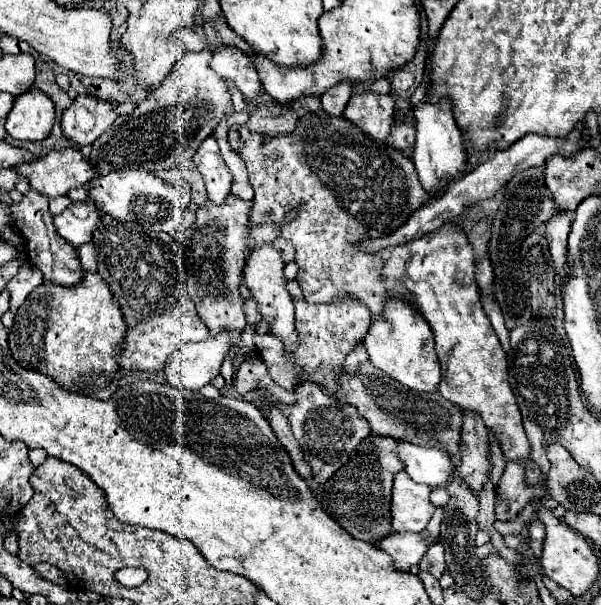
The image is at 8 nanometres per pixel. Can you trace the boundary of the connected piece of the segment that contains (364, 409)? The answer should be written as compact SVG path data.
M370 362L360 366L360 376L350 376L342 372L340 378L340 400L356 406L360 416L364 416L372 432L378 436L390 436L394 440L408 440L418 446L432 446L448 452L452 460L460 460L460 408L442 398L438 392L420 394L392 382L386 374L380 374Z

